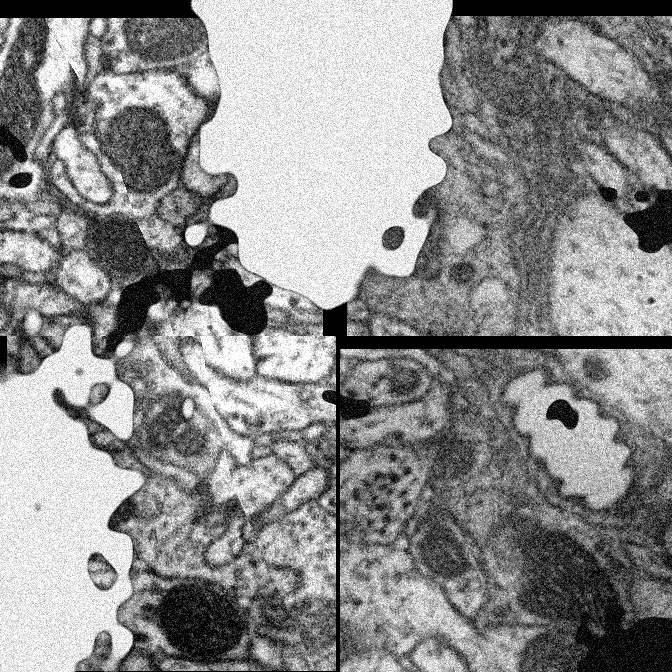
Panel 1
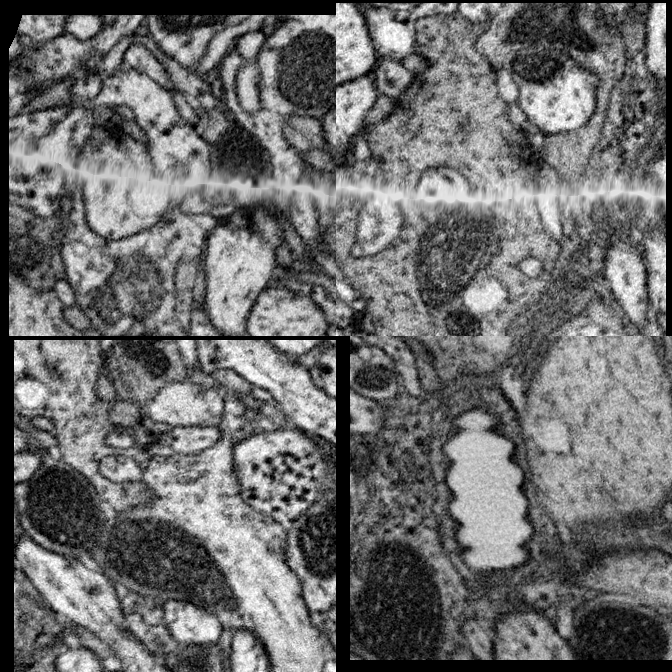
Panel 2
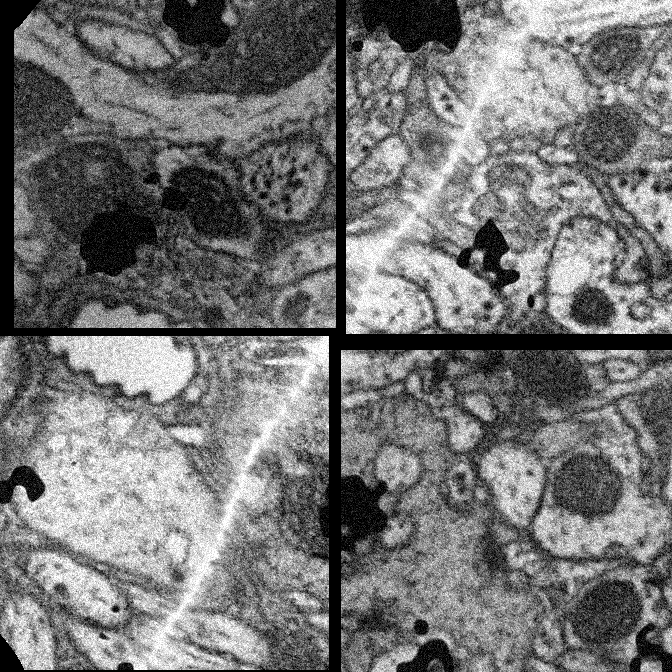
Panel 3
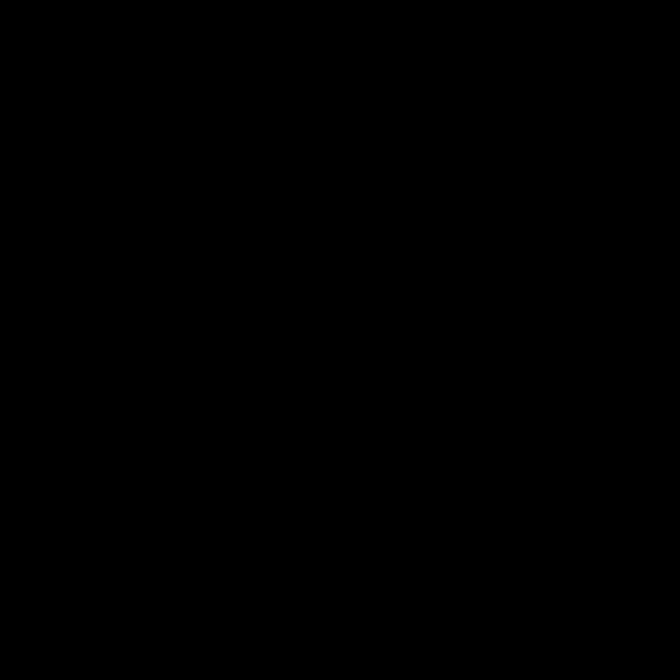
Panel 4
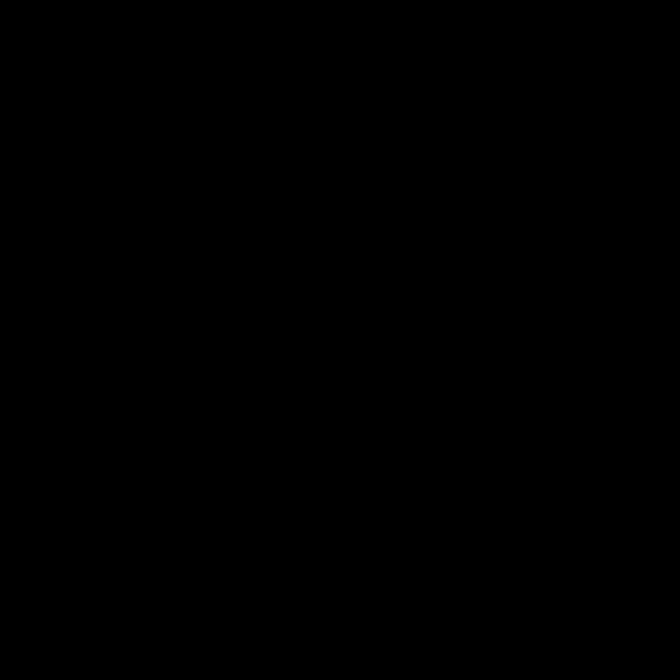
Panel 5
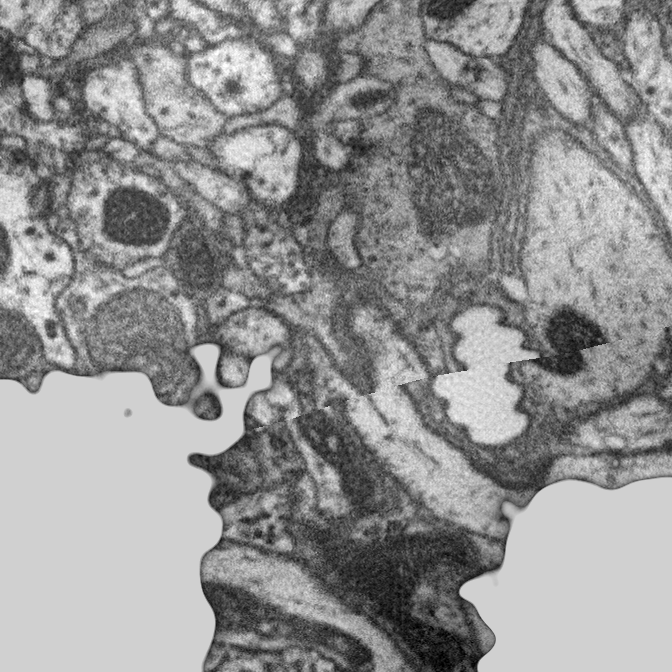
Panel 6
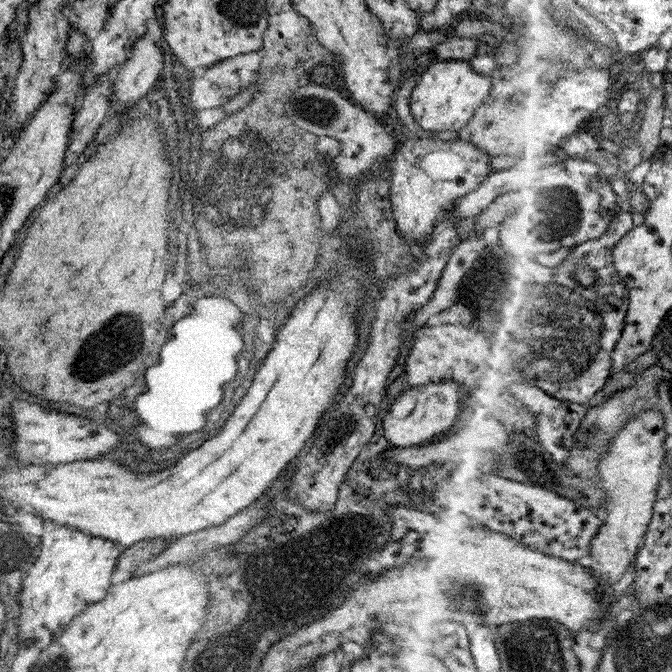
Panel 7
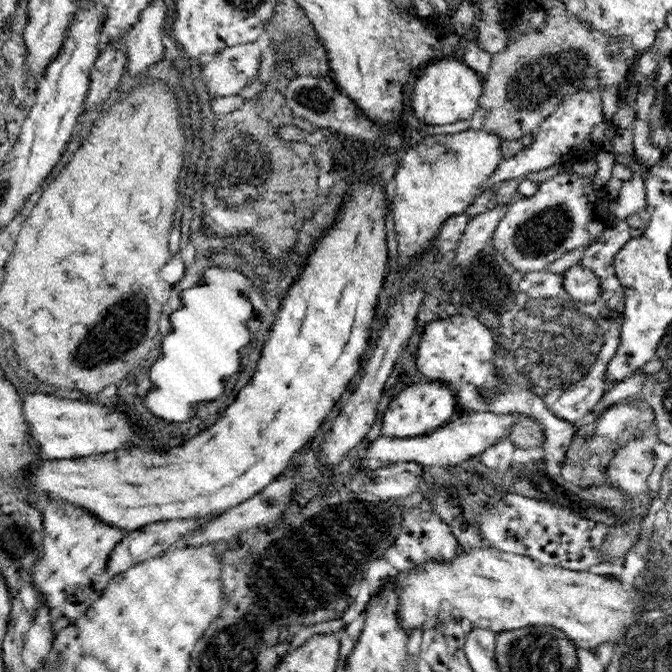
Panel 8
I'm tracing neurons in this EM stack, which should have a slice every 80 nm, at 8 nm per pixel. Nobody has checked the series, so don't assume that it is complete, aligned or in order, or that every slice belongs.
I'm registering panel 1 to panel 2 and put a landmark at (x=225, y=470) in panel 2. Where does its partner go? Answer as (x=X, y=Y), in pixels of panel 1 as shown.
(x=322, y=518)

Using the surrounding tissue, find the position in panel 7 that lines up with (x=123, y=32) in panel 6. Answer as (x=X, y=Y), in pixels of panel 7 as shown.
(x=564, y=25)

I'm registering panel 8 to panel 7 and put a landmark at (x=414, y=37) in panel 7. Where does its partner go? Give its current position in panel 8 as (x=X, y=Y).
(x=416, y=27)

